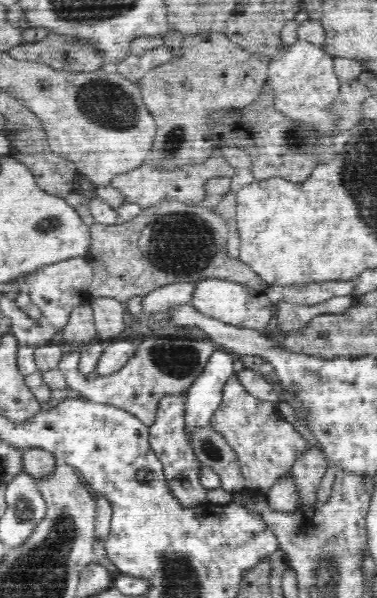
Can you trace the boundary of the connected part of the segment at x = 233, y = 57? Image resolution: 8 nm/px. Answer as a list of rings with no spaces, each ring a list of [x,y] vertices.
[[[169,28],[163,41],[173,56],[165,65],[151,69],[136,85],[158,127],[148,163],[174,170],[213,155],[210,113],[217,109],[240,108],[255,101],[268,83],[269,57],[241,48],[223,33],[205,31],[183,35]]]

